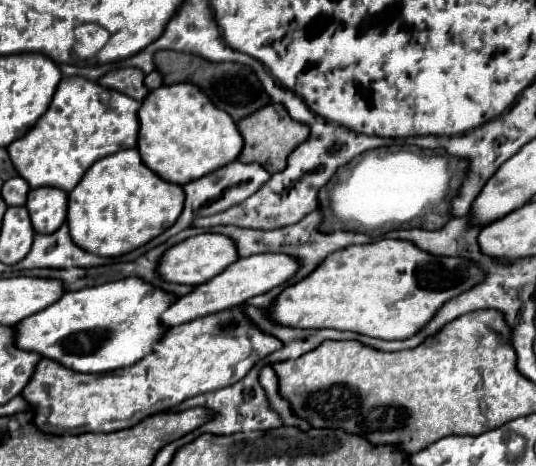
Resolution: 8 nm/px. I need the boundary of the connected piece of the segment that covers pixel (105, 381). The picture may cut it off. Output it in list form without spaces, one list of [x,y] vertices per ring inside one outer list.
[[[234,306],[232,310],[222,310],[220,314],[196,318],[196,322],[186,322],[184,326],[172,326],[160,342],[160,346],[156,346],[148,358],[142,358],[140,362],[114,372],[82,374],[68,370],[52,358],[42,358],[36,366],[32,380],[22,390],[22,396],[26,398],[26,402],[30,402],[34,410],[34,424],[46,434],[64,436],[84,432],[116,432],[132,428],[136,426],[136,422],[142,422],[144,418],[156,412],[176,408],[180,402],[196,394],[212,392],[228,384],[232,386],[232,382],[244,378],[248,370],[252,370],[262,358],[276,350],[280,350],[280,340],[272,338],[270,334],[264,334],[258,326],[252,326],[252,322],[248,322],[248,314],[244,314],[240,306]]]

